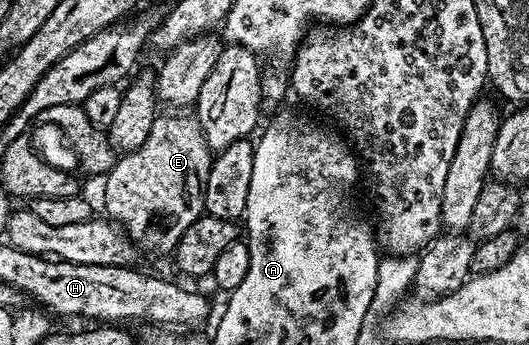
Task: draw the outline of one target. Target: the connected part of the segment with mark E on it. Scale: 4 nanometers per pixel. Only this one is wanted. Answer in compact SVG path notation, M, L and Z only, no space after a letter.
M158 115L147 140L134 152L124 153L103 180L104 215L119 224L142 253L172 253L177 240L183 238L183 230L203 215L205 206L209 143L196 115L169 115L173 116Z

